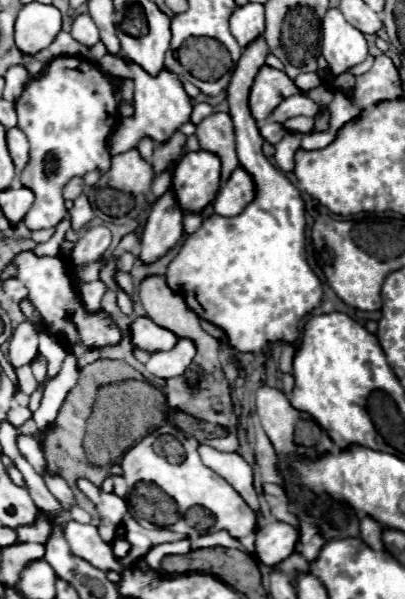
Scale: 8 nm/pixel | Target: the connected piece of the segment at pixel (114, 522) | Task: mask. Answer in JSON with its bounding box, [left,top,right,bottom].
[77,480,127,542]

